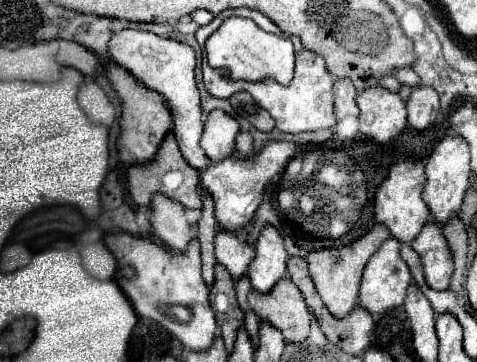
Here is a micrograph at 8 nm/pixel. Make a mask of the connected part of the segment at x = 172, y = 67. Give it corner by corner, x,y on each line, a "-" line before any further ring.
122,30
120,34
114,34
110,44
108,44
108,54
110,58
124,66
134,78
138,78
146,88
158,92
166,106
172,110
172,132
176,136
176,142
180,146
180,152
184,154
186,162
196,168
204,170
210,162
200,148
200,136
202,136
202,124
204,124
204,114
200,108
200,94
194,82
194,66
196,66
196,56
194,50
188,44
182,44
178,40
170,38
160,38
152,32
144,30

